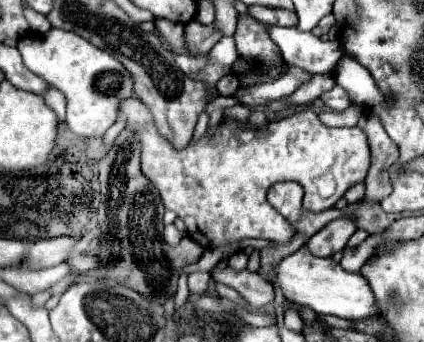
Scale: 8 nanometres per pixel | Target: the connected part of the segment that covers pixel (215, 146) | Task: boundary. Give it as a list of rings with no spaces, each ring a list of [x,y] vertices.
[[[122,99],[118,115],[126,117],[126,129],[138,137],[144,177],[156,185],[164,207],[186,223],[188,235],[204,249],[244,237],[286,243],[294,229],[266,201],[266,193],[274,183],[300,183],[304,189],[304,209],[318,213],[334,207],[348,187],[364,181],[370,167],[370,149],[362,129],[326,127],[310,109],[272,121],[266,127],[244,127],[234,119],[222,119],[212,135],[204,133],[200,139],[190,139],[184,149],[174,149],[158,133],[150,109],[140,99]]]

